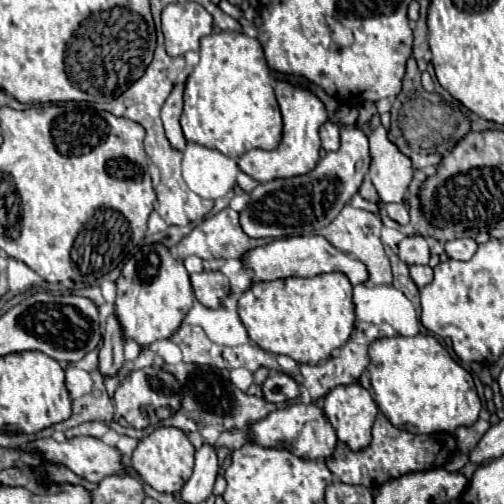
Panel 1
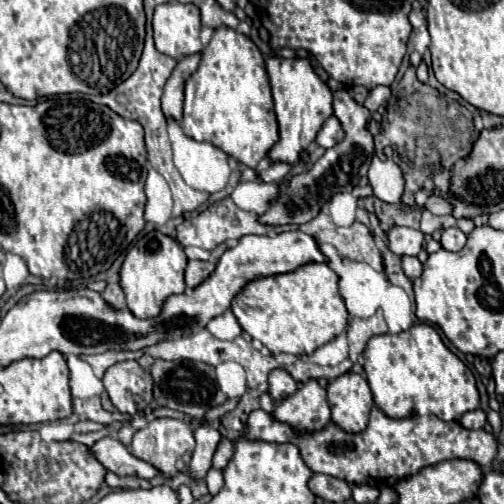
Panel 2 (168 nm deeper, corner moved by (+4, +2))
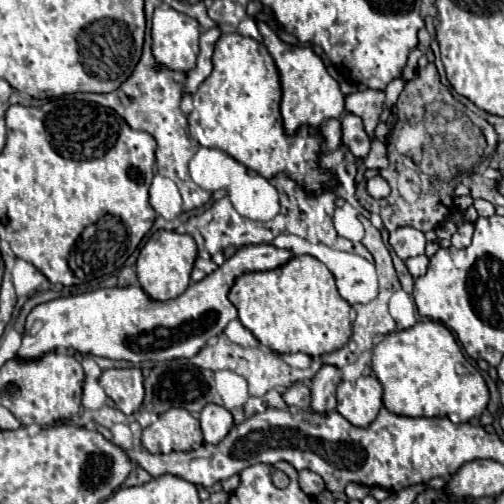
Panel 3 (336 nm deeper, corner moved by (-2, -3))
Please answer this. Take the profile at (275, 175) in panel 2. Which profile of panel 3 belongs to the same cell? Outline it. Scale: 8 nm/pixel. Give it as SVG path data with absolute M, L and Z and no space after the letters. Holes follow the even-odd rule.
M330 118L322 124L322 132L324 132L324 144L322 144L322 152L340 146L342 142L342 122L340 118Z

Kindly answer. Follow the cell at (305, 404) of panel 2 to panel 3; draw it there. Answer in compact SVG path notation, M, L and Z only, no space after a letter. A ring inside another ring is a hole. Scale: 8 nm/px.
M324 364L316 376L312 378L312 410L314 412L328 412L336 410L336 386L342 380L342 370L330 364Z

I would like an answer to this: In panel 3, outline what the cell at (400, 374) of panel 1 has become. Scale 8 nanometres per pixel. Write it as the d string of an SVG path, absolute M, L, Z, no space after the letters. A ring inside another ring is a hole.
M416 322L412 328L386 334L372 350L372 370L384 386L384 406L400 416L446 416L452 422L470 422L484 412L490 400L480 370L466 360L454 334L442 322Z

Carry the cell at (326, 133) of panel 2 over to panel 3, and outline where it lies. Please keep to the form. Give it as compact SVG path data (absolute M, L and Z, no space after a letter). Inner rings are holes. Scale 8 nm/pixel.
M344 114L342 116L342 142L350 148L350 152L364 160L370 152L370 136L364 130L364 122L356 114Z

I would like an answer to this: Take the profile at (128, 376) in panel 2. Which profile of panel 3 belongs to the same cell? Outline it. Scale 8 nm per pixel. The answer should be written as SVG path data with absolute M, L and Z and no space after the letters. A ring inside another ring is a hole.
M110 368L100 376L106 396L116 402L124 414L134 414L144 400L144 378L140 368Z

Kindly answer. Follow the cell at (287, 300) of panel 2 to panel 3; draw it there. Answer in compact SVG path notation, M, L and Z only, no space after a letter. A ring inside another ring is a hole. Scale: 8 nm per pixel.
M292 256L286 264L266 270L266 272L246 272L236 278L228 294L230 302L238 310L238 320L260 340L260 344L270 346L274 352L302 352L312 358L334 352L348 344L352 336L350 324L350 304L338 294L334 276L330 270L314 256Z

